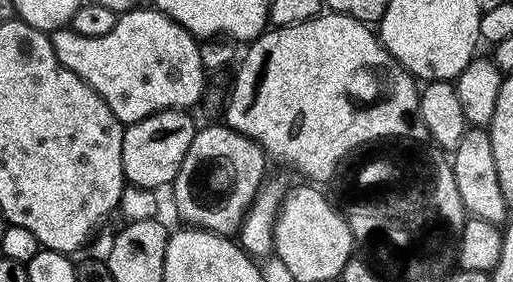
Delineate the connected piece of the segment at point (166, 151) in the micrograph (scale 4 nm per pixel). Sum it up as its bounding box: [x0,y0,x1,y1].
[123,108,198,190]

